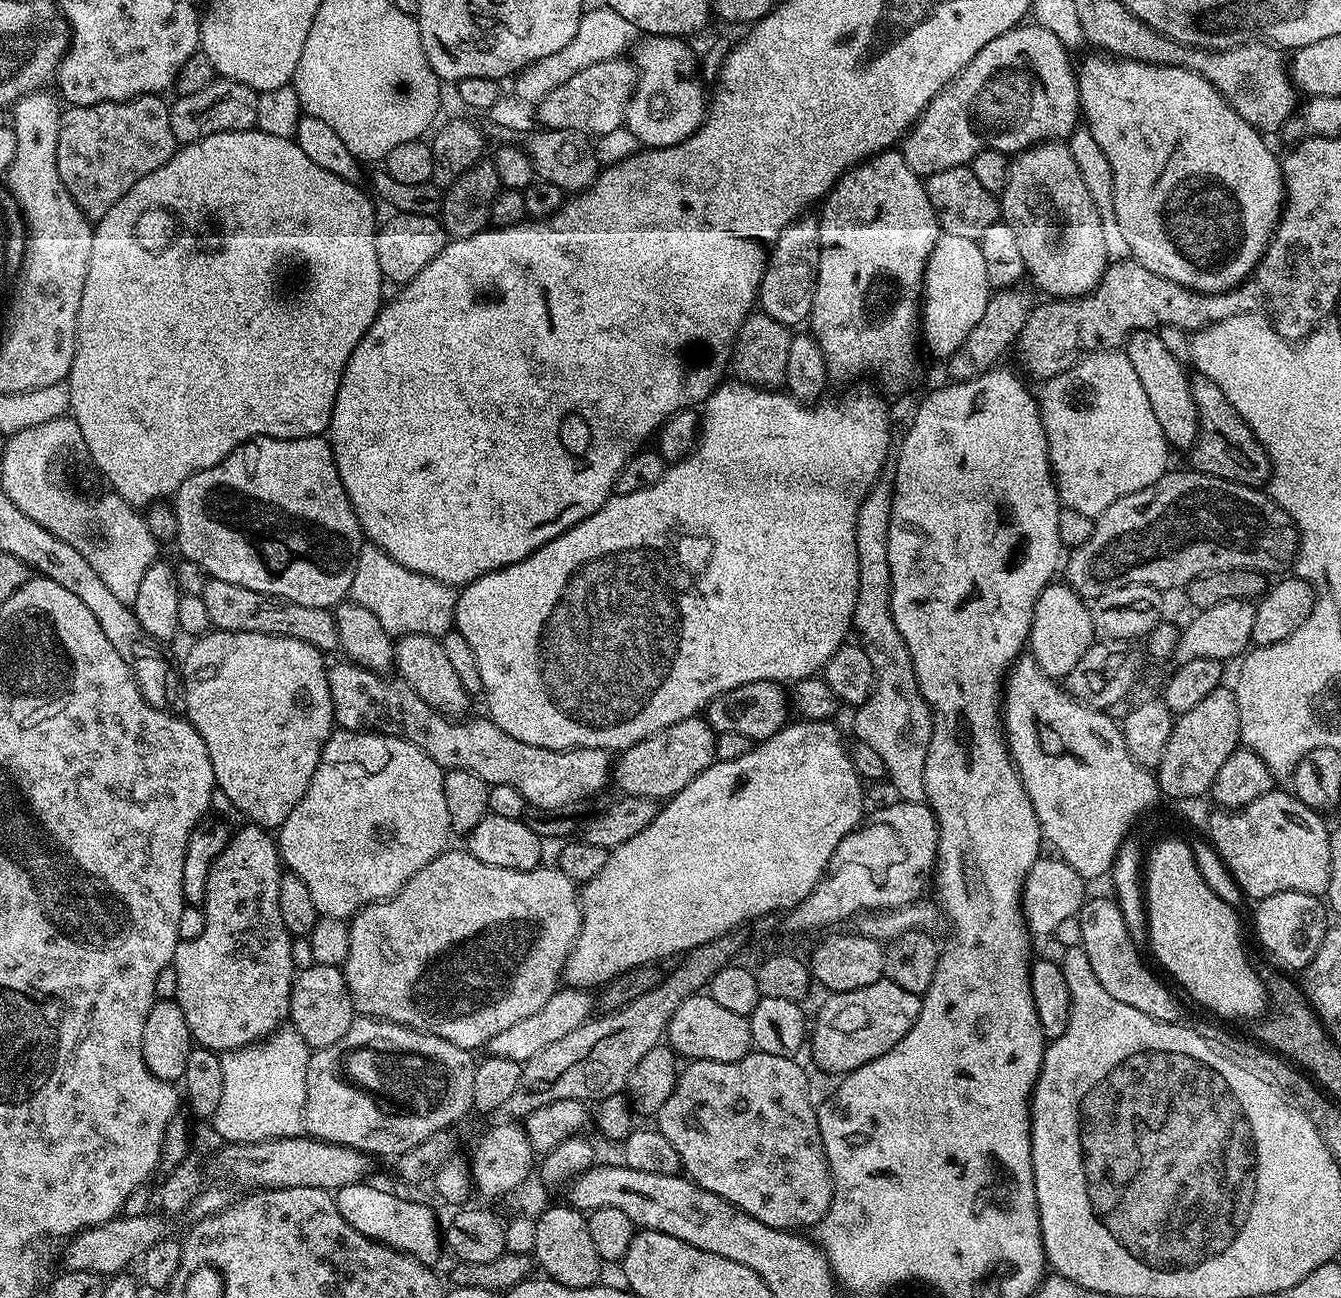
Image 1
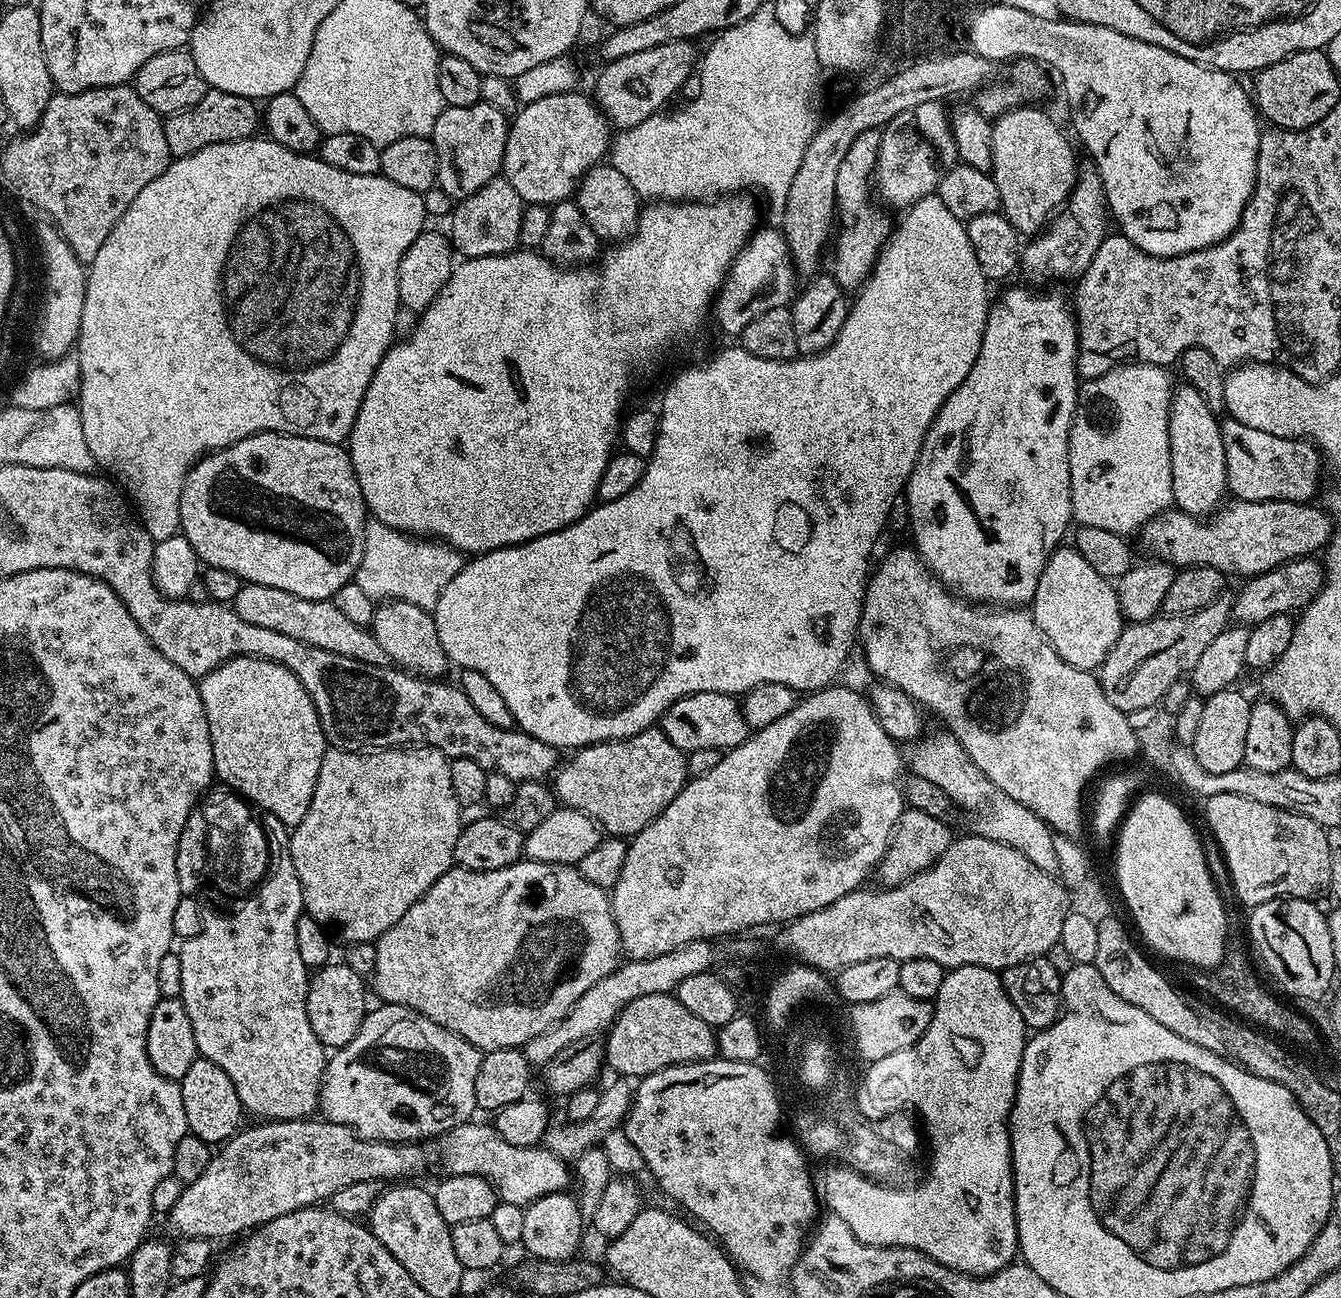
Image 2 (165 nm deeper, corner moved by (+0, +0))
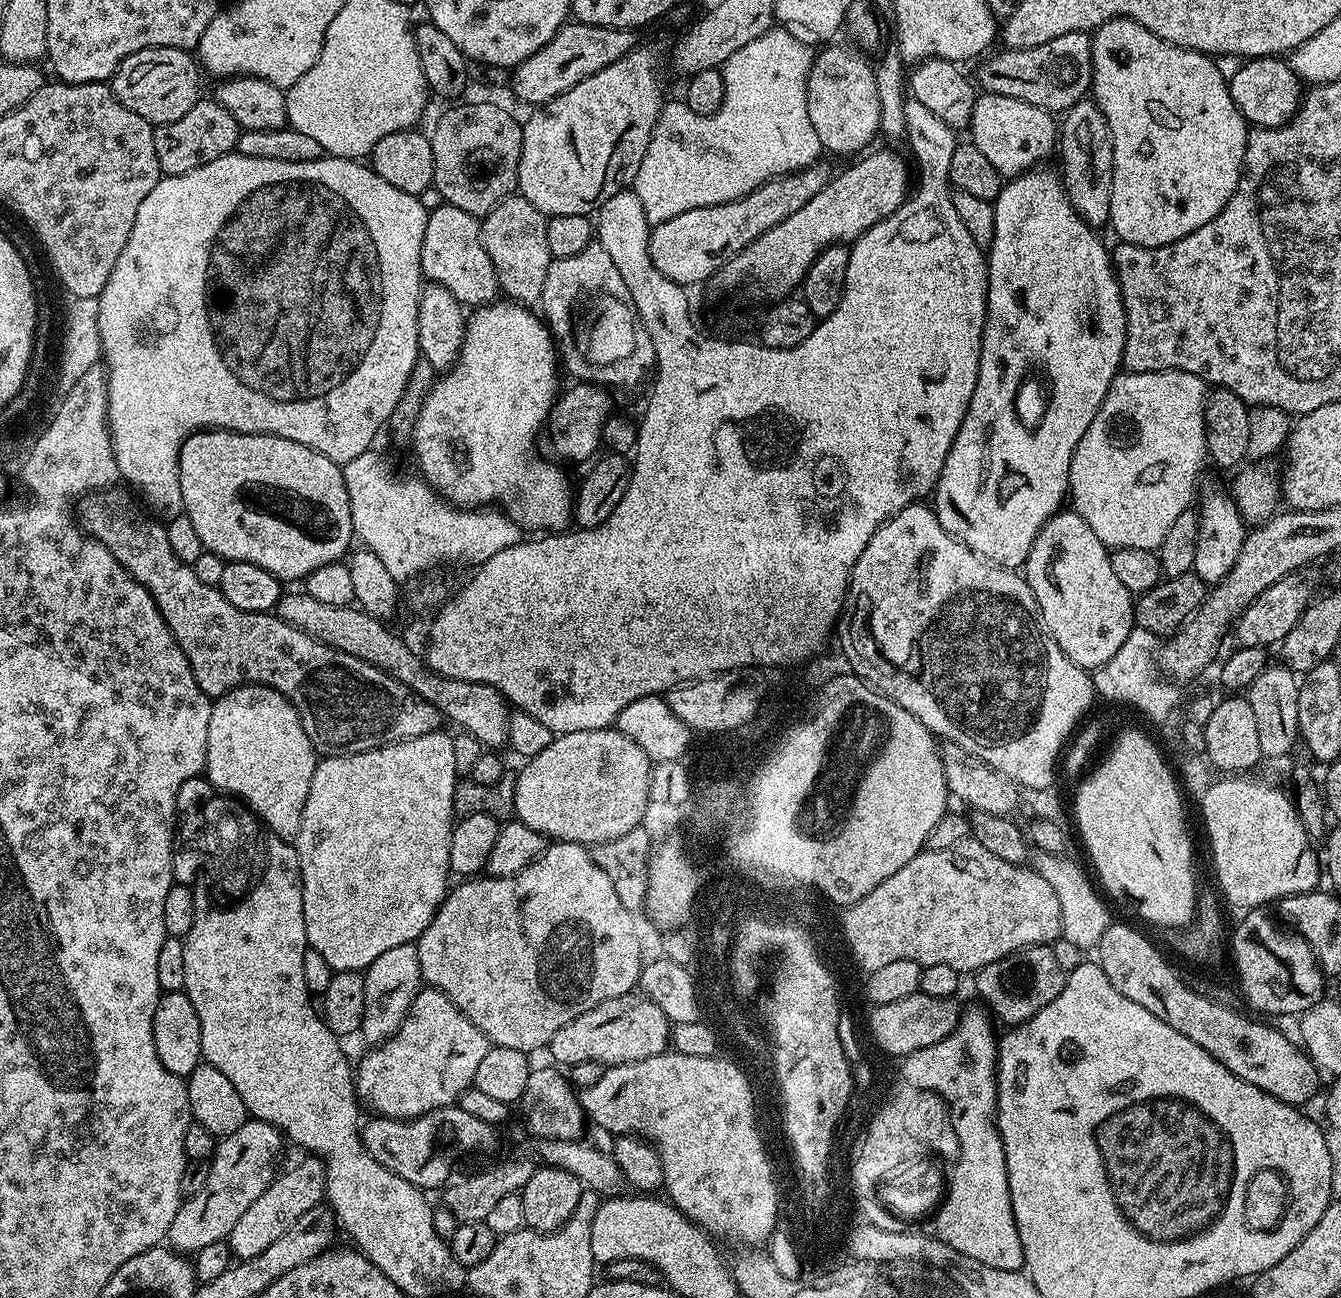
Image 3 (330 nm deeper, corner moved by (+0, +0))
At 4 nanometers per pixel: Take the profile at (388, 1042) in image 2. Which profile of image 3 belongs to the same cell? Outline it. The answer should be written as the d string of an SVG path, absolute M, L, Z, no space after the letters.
M421 987L400 1029L389 1037L388 1040L385 1040L385 1042L377 1043L375 1046L369 1047L368 1049L370 1050L361 1058L360 1065L358 1063L355 1065L354 1079L356 1081L356 1095L365 1105L368 1103L369 1106L373 1108L373 1113L381 1116L389 1116L392 1120L413 1120L415 1116L432 1112L436 1108L447 1108L455 1105L457 1101L459 1101L460 1095L468 1088L473 1087L476 1075L478 1074L478 1066L481 1064L482 1058L486 1058L489 1047L490 1041L482 1034L482 1030L478 1030L478 1026L474 1026L474 1022L470 1022L470 1018L466 1018L463 1010L458 1006L454 1006L454 1002L449 996L442 994L436 988Z

